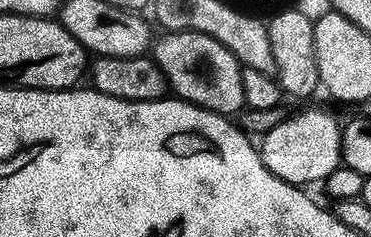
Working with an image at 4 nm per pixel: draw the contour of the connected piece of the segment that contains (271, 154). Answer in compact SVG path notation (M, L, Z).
M305 110L294 118L286 117L260 139L263 164L275 176L294 186L304 187L305 182L324 183L325 178L342 165L342 129L342 123L337 123L336 116L329 110Z

